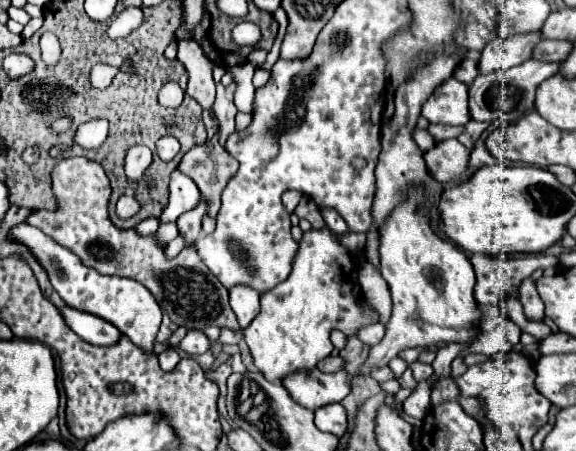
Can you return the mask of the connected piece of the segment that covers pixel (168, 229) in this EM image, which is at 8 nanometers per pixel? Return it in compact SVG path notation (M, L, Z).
M165 223L165 225L161 225L157 229L157 241L161 245L169 245L169 241L175 239L177 235L179 235L179 231L177 231L177 225L175 223Z

